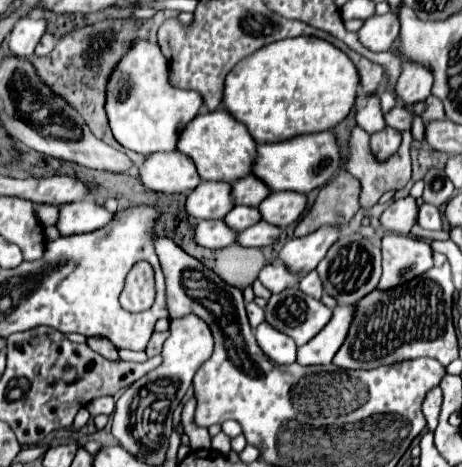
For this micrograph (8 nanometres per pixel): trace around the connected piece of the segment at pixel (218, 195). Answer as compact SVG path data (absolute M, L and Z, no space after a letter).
M202 182L188 194L186 210L192 218L224 218L234 208L232 184L228 182Z

